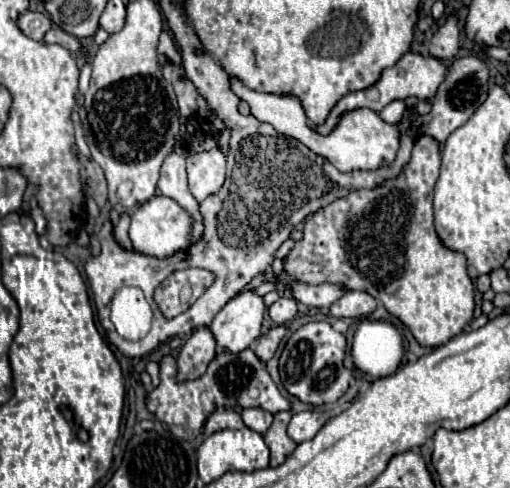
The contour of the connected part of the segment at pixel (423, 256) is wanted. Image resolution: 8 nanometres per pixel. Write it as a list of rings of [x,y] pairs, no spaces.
[[[420,136],[414,142],[412,160],[404,172],[372,190],[354,190],[348,196],[332,202],[324,210],[306,218],[304,238],[296,242],[284,258],[284,270],[304,284],[344,284],[346,290],[362,290],[372,294],[386,310],[400,318],[420,346],[436,348],[470,326],[474,314],[474,284],[466,274],[466,258],[460,252],[448,250],[436,230],[432,218],[432,188],[440,170],[440,144],[434,138]]]

